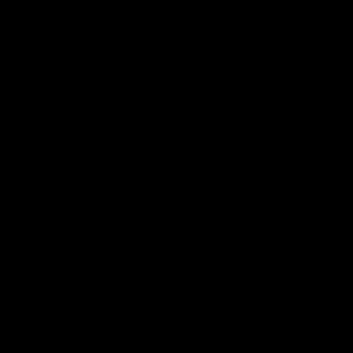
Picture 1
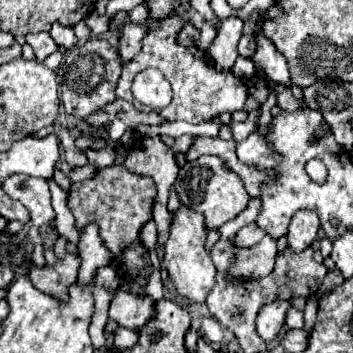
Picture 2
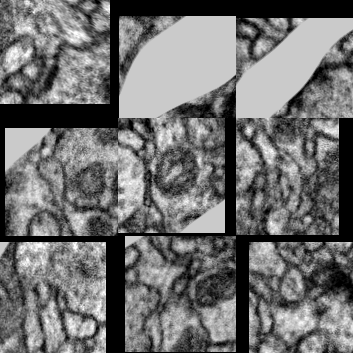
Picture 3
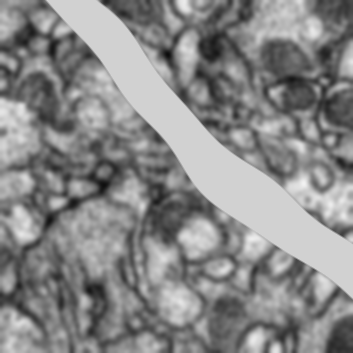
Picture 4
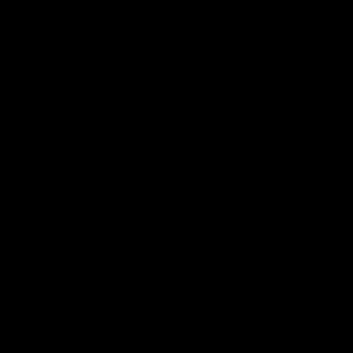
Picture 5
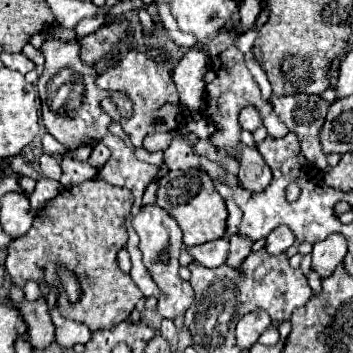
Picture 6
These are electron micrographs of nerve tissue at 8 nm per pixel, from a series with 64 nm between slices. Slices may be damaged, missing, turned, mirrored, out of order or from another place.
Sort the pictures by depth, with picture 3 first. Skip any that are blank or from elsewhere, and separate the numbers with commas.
3, 6, 4, 2

